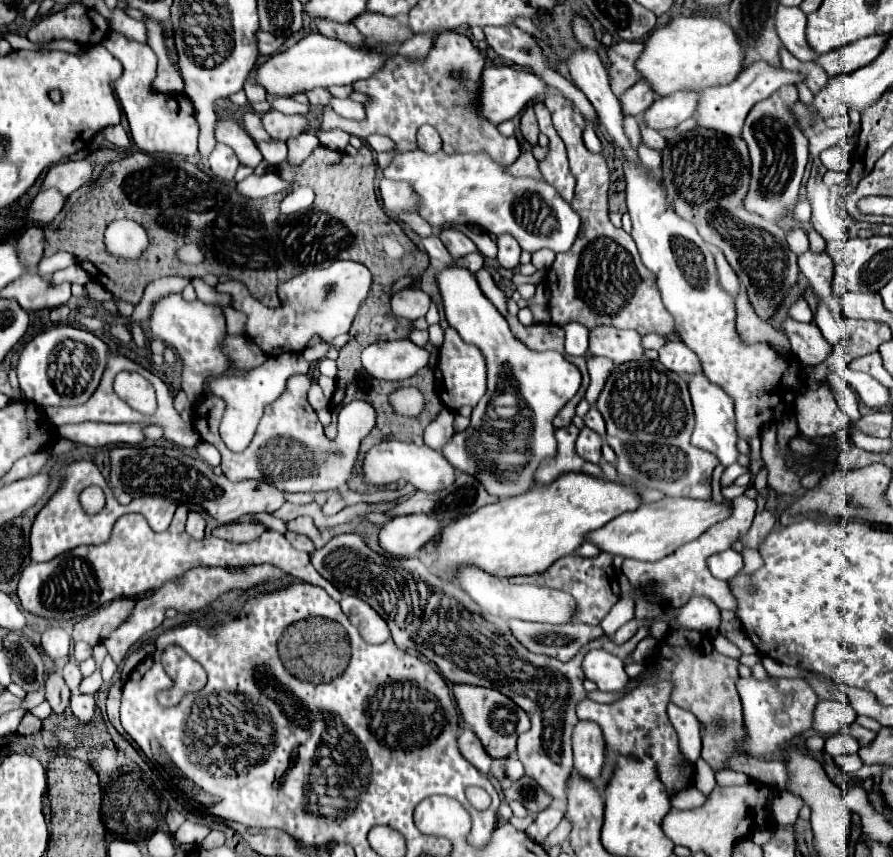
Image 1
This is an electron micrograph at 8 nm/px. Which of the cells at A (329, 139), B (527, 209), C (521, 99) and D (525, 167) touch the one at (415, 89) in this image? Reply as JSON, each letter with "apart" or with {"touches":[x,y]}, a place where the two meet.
{"A":{"touches":[338,128]},"B":{"touches":[475,152]},"C":{"touches":[481,96]},"D":{"touches":[515,160]}}

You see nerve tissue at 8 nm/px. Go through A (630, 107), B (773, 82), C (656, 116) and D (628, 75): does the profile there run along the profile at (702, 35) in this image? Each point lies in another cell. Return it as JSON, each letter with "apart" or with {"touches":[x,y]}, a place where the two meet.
{"A":{"touches":[649,85]},"B":{"touches":[723,84]},"C":{"touches":[680,89]},"D":{"touches":[638,58]}}

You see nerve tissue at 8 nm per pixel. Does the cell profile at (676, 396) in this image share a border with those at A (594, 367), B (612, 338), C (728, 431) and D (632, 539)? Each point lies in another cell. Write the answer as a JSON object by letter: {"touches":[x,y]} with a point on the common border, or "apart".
{"A":{"touches":[604,383]},"B":{"touches":[628,361]},"C":{"touches":[693,426]},"D":{"touches":[687,497]}}

